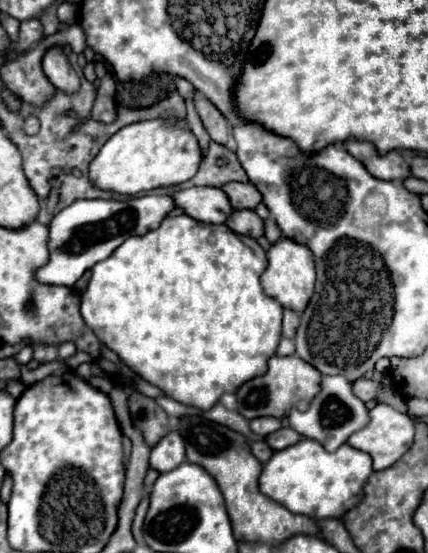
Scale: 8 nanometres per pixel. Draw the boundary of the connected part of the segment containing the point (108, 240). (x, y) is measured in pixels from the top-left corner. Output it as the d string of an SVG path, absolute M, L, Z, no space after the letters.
M166 194L138 196L126 202L118 200L76 200L50 222L50 262L36 272L44 284L74 286L74 282L96 262L106 260L126 238L142 236L160 226L174 210L174 198Z

